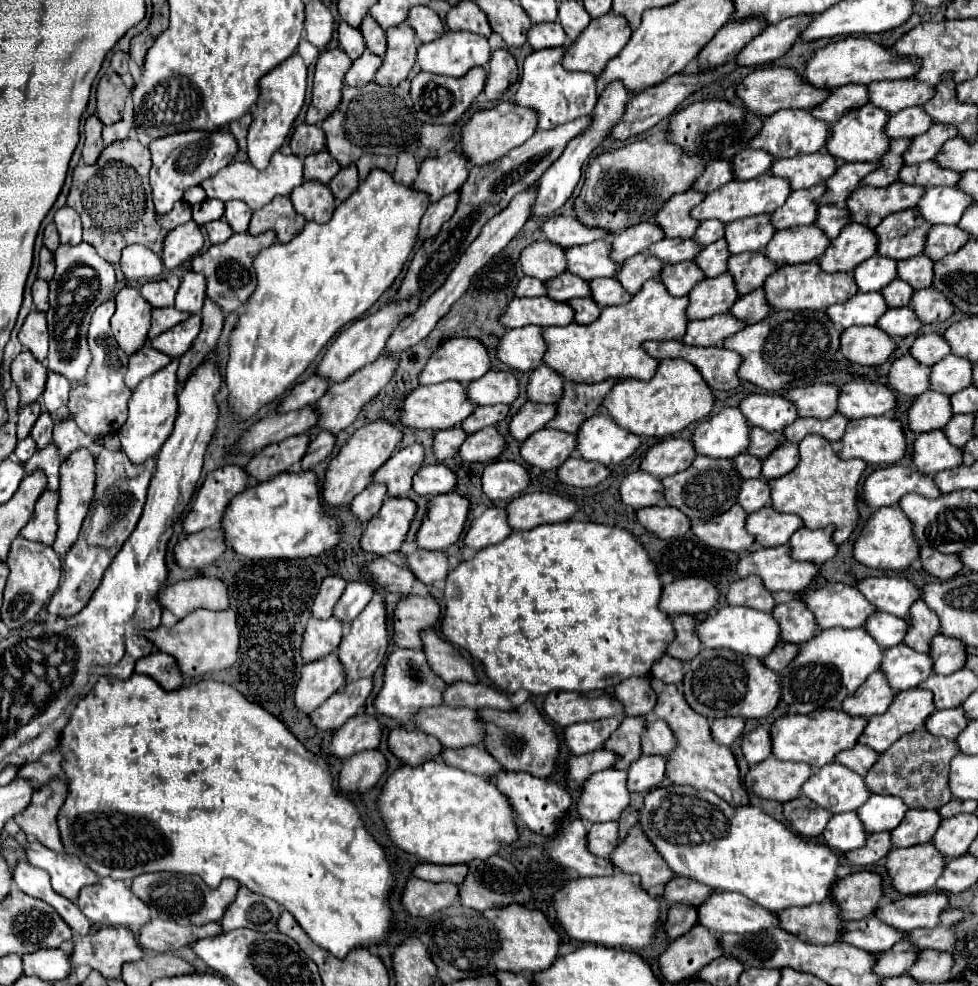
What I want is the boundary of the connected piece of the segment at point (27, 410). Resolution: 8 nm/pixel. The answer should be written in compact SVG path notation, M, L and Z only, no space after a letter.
M33 402L33 404L23 406L19 410L19 422L17 422L17 438L19 440L23 440L23 438L29 436L29 432L33 428L35 420L39 418L39 414L41 414L41 404L39 402Z

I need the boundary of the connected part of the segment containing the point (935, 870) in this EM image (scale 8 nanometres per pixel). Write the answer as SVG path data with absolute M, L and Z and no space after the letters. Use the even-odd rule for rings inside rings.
M933 842L915 848L893 848L887 854L887 872L901 894L921 894L935 888L945 868L945 856Z

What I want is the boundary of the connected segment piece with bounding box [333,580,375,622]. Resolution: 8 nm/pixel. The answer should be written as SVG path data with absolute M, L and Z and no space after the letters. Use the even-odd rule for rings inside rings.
M365 580L349 582L333 614L339 616L343 622L351 622L369 604L373 594L375 594L375 586L371 582Z

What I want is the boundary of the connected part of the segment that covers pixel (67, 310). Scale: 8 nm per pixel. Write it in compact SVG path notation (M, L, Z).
M81 242L77 246L61 244L55 250L55 264L57 272L49 282L47 324L51 332L51 344L49 344L47 368L51 372L69 378L73 384L81 384L85 382L87 368L93 360L87 344L87 328L91 324L91 312L95 312L95 308L111 296L117 282L115 270L87 242Z

